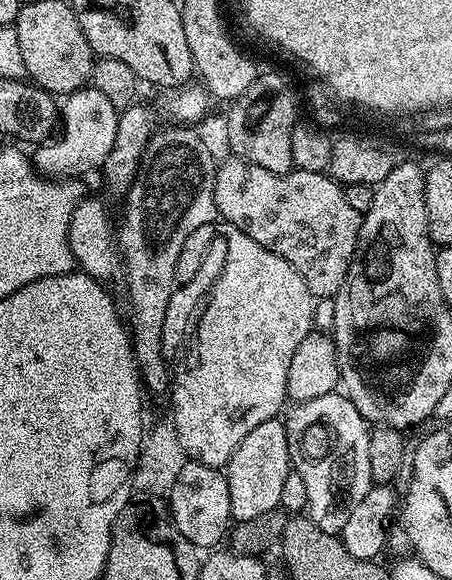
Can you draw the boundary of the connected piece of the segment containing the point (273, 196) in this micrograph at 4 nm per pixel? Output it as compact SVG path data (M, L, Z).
M236 156L230 159L230 162L225 162L222 166L220 163L215 170L215 204L218 215L222 219L225 217L232 229L242 230L251 236L255 244L263 244L263 248L287 260L287 264L291 264L291 268L303 276L314 299L332 298L347 276L347 268L357 247L362 219L359 211L347 204L341 183L334 182L328 173L303 172L294 168L287 174L276 174Z

